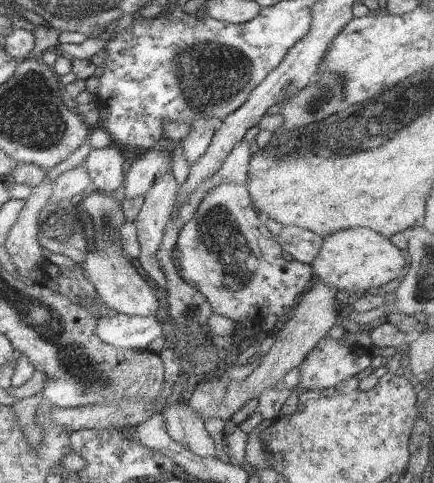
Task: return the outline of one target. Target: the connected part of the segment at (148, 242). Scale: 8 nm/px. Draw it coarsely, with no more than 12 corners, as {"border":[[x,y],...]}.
{"border":[[172,170],[146,192],[134,220],[138,257],[158,287],[167,281],[157,252],[172,219]]}

